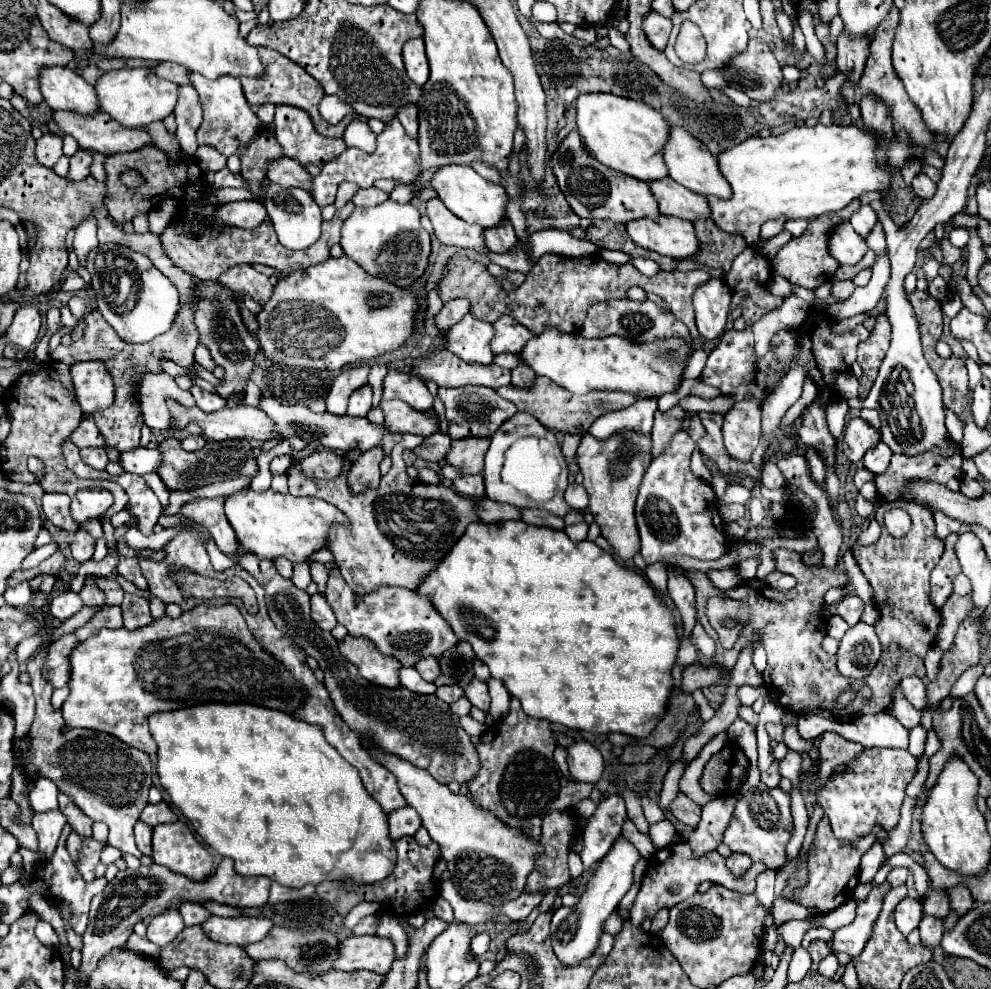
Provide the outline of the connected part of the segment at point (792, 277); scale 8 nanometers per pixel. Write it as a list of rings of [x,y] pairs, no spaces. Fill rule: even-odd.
[[[830,212],[824,216],[814,218],[812,222],[808,222],[808,228],[802,236],[792,238],[774,258],[774,270],[788,278],[794,286],[804,286],[808,290],[816,290],[820,284],[832,280],[832,274],[836,272],[838,264],[836,260],[832,260],[832,256],[828,256],[828,228],[832,228],[832,224],[838,224],[842,220],[840,212]]]

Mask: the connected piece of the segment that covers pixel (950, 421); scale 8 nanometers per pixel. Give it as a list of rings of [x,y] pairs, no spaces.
[[[946,412],[946,426],[952,432],[954,440],[962,440],[962,424],[958,418],[954,418],[954,412]]]

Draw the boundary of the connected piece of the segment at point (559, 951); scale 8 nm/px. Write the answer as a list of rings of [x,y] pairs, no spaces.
[[[620,836],[614,842],[614,846],[610,848],[610,852],[602,858],[600,866],[590,874],[590,878],[586,882],[586,892],[582,892],[578,906],[560,908],[558,912],[554,912],[552,922],[550,922],[550,938],[552,938],[552,948],[562,964],[572,966],[572,964],[578,964],[580,960],[586,960],[588,956],[592,956],[592,952],[596,950],[598,938],[602,934],[604,920],[618,908],[620,900],[632,886],[632,870],[634,870],[634,864],[638,862],[638,858],[640,858],[638,850]]]

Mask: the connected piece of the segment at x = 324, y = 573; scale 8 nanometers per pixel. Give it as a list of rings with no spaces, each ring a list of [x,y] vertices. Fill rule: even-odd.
[[[316,562],[316,564],[310,564],[310,570],[312,570],[312,580],[318,584],[318,592],[320,594],[324,594],[326,592],[326,582],[328,582],[328,568],[324,566],[324,564],[320,564],[320,562]]]

